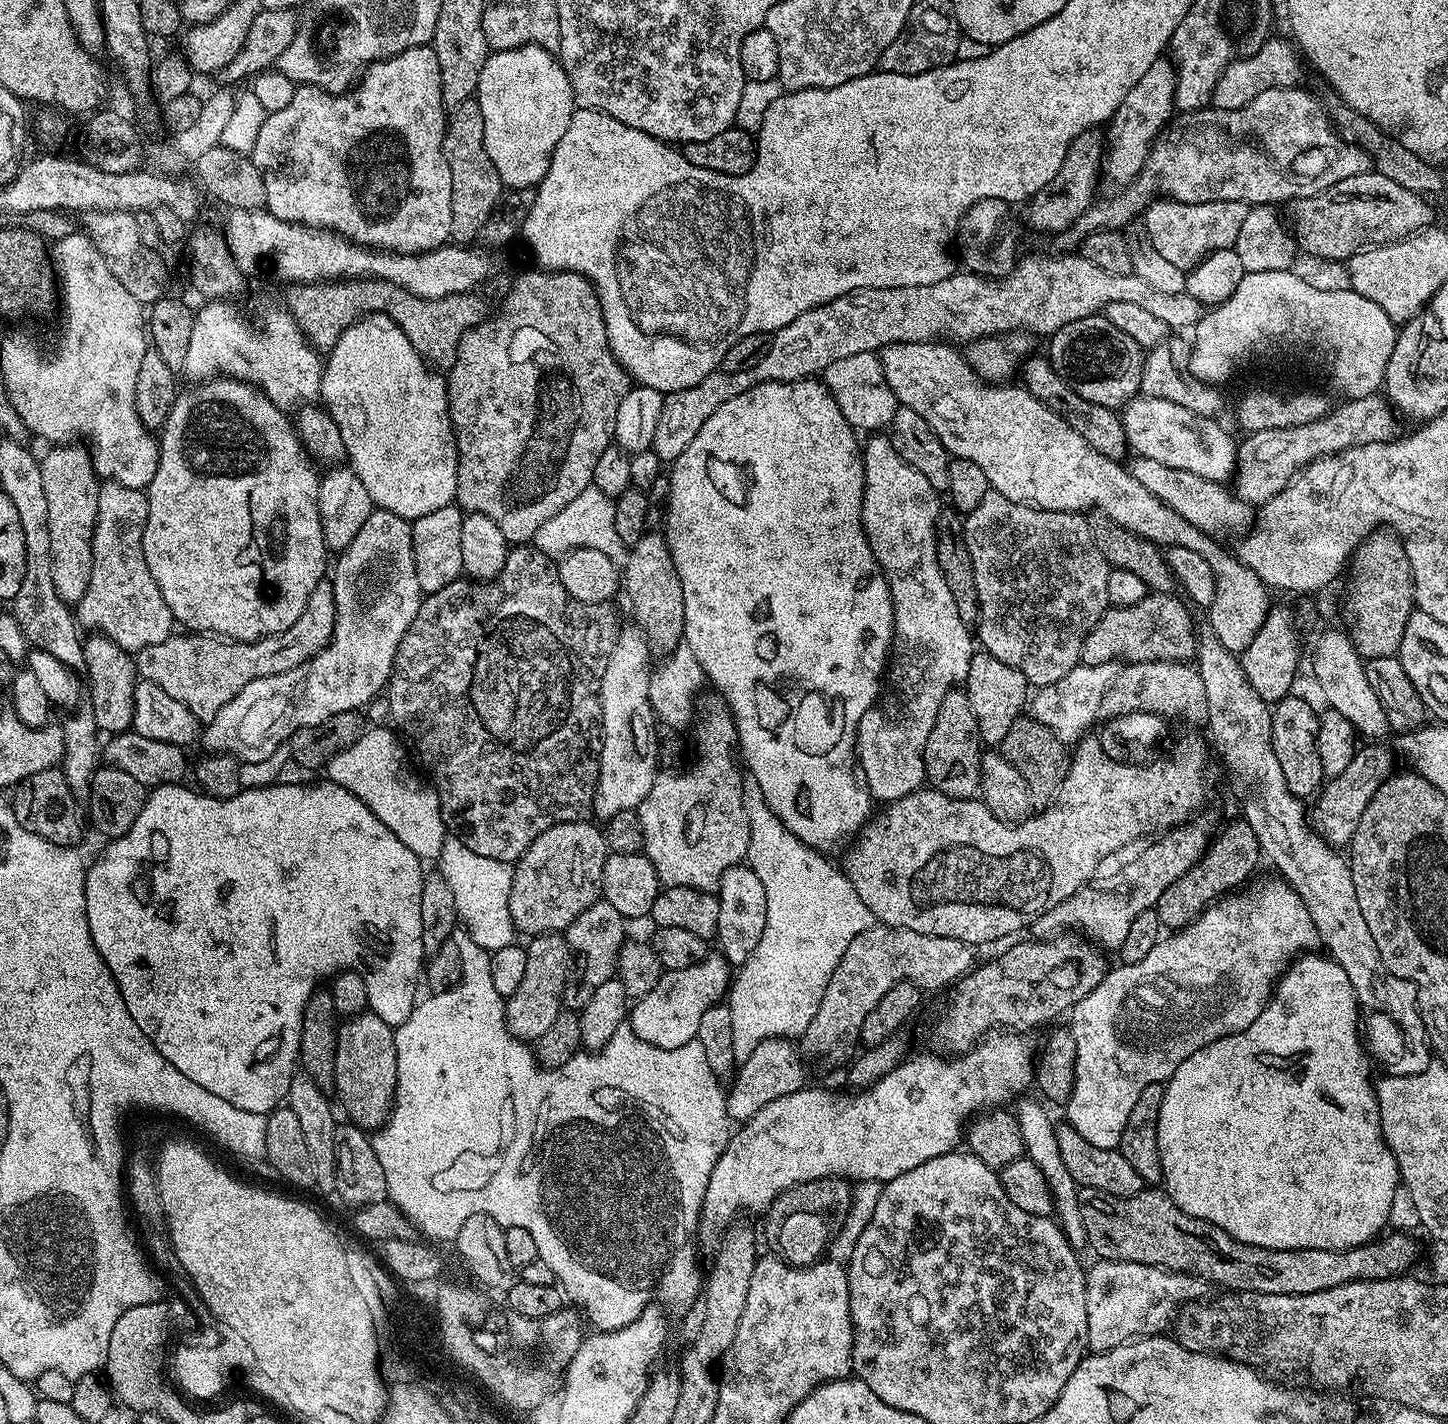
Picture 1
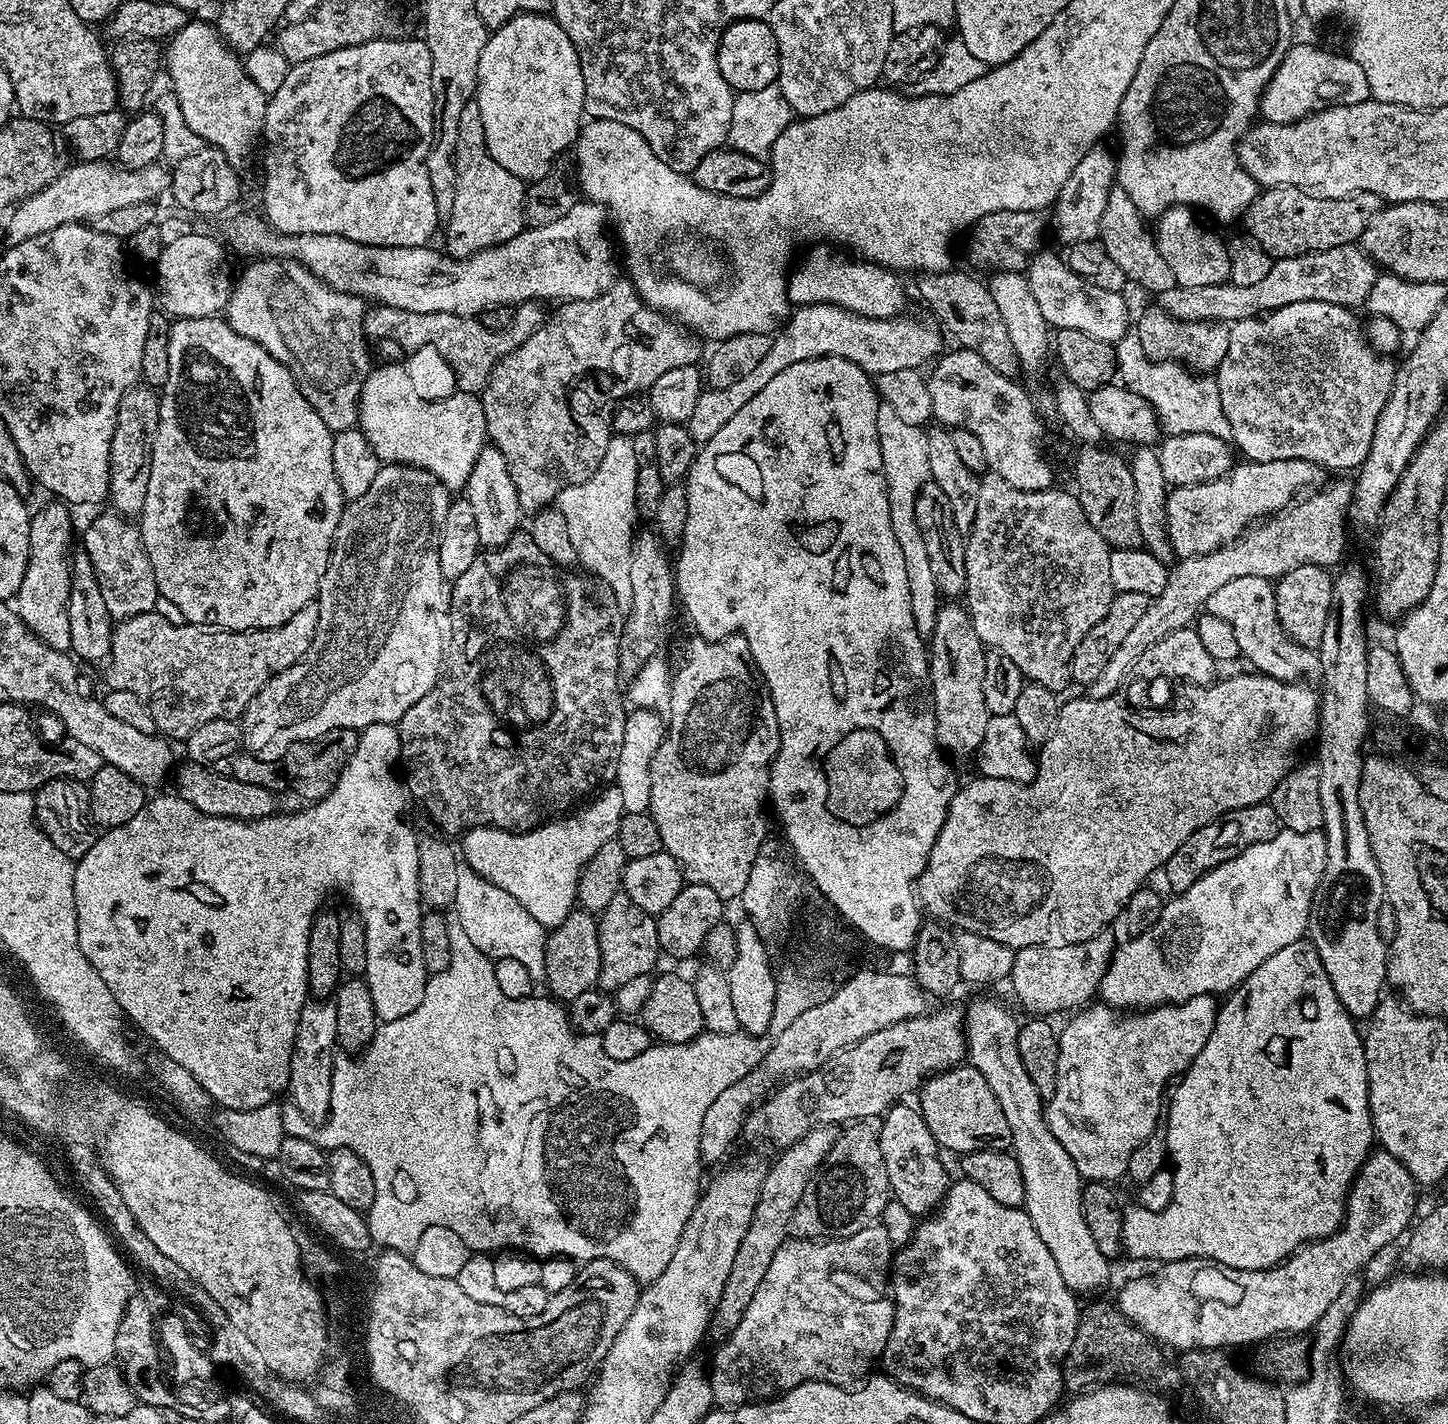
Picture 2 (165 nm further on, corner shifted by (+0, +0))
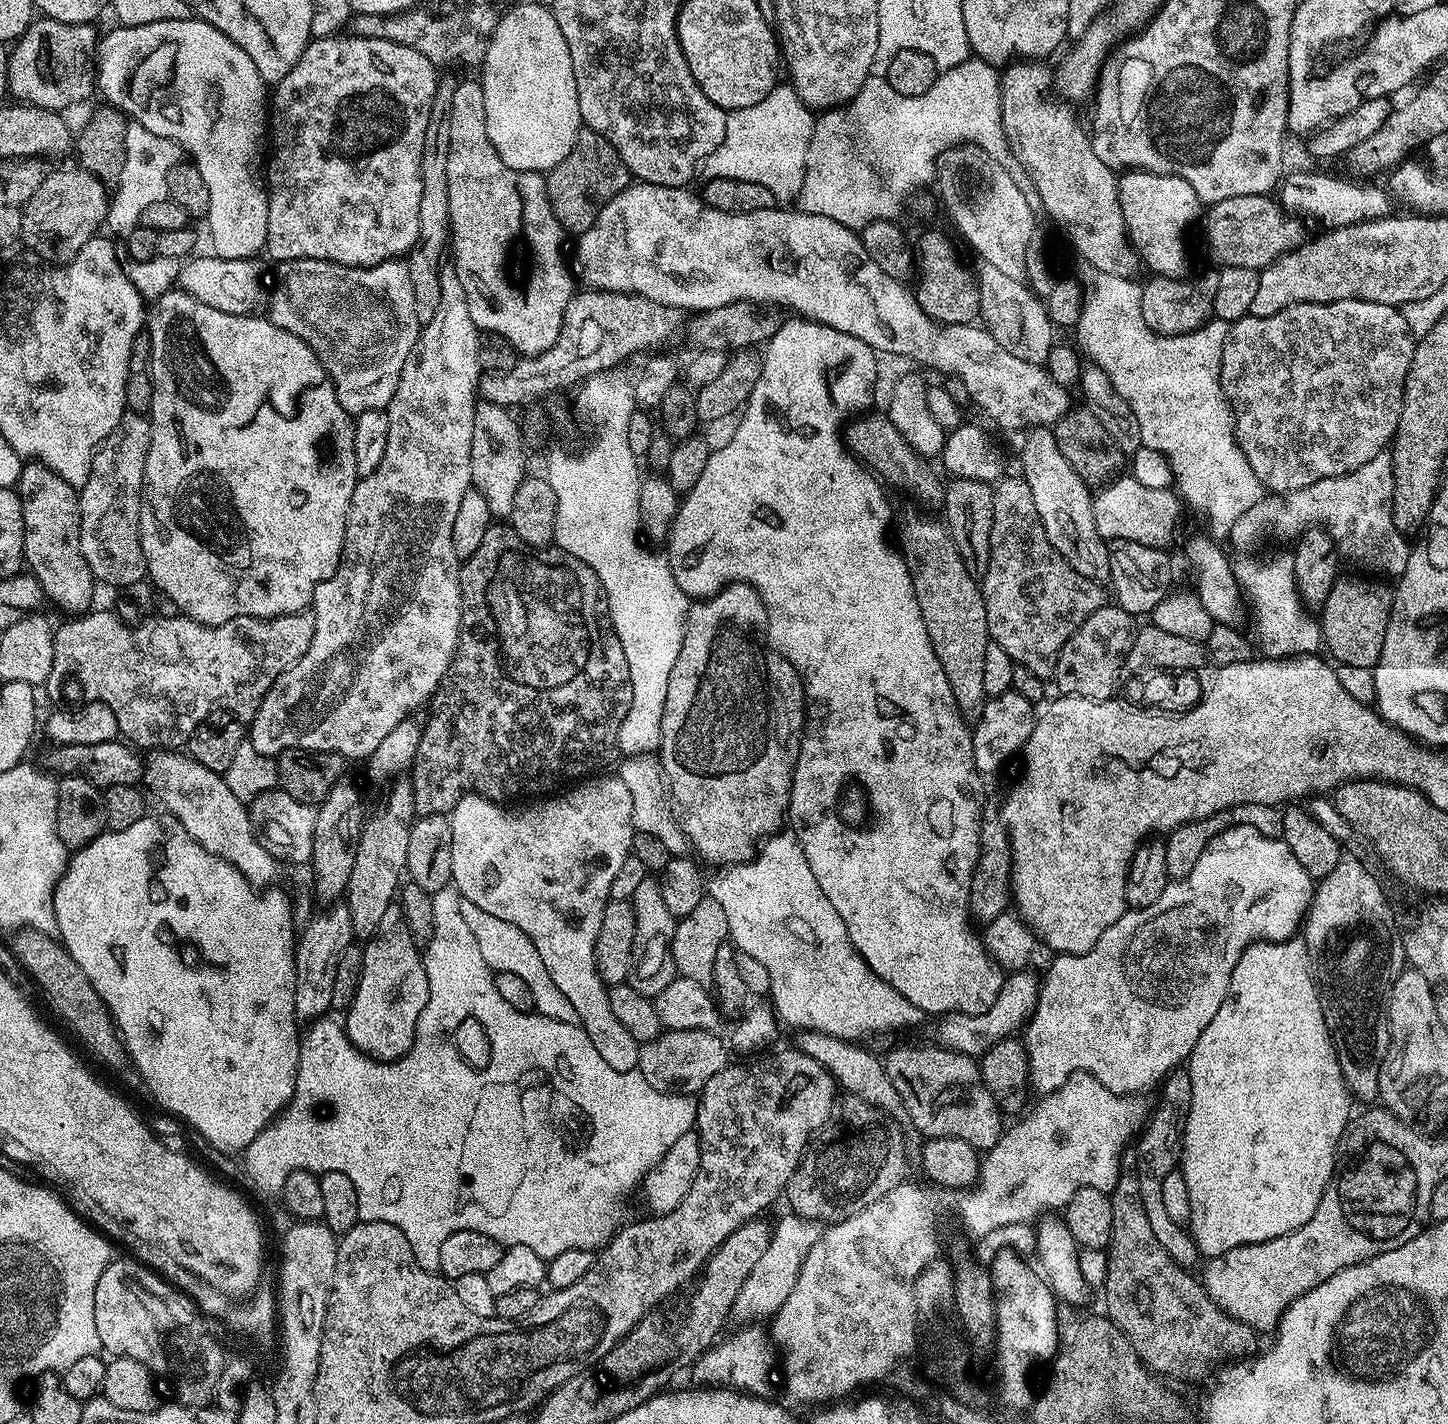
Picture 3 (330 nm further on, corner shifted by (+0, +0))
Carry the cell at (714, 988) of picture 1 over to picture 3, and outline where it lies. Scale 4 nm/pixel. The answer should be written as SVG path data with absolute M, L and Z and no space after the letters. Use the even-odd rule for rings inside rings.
M600 774L580 785L582 785L581 788L572 788L569 792L562 793L561 796L552 794L547 798L537 799L535 801L537 804L528 804L525 808L504 808L508 806L485 796L465 794L450 813L452 822L452 884L460 891L463 899L474 902L474 906L486 910L486 914L494 914L494 918L502 918L502 922L510 922L514 926L518 926L518 930L522 930L532 939L538 954L542 957L542 962L546 962L546 970L550 970L550 978L554 978L554 986L558 986L558 990L562 990L562 994L566 994L570 1006L574 1006L574 1014L579 1027L583 1028L584 1035L590 1038L590 1042L598 1050L598 1054L602 1054L602 1060L614 1070L623 1073L631 1072L639 1063L639 1045L633 1039L630 1030L608 1008L609 989L602 983L596 971L596 939L604 925L604 908L608 905L612 895L614 876L618 874L622 862L626 862L630 849L633 847L632 807L634 806L634 798L630 798L630 790L627 788L626 782L622 782L619 775L616 774Z

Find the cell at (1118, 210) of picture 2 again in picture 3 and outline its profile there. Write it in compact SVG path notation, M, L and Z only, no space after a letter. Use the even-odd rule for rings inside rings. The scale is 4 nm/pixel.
M1024 58L1019 62L1012 62L1003 69L1000 77L1001 82L1001 116L1002 126L1005 130L1005 136L1008 139L1008 144L1012 148L1015 157L1019 159L1019 163L1023 165L1027 179L1032 179L1032 184L1036 187L1036 192L1040 195L1040 200L1044 203L1044 208L1064 227L1064 232L1068 235L1070 243L1076 247L1076 252L1089 264L1092 268L1097 268L1095 271L1101 276L1113 276L1114 278L1136 278L1139 277L1139 272L1142 272L1142 261L1140 256L1132 246L1131 240L1128 239L1128 231L1126 230L1126 222L1122 218L1122 206L1120 205L1120 185L1118 176L1113 169L1106 166L1106 162L1102 162L1102 158L1098 158L1098 154L1094 154L1092 142L1089 133L1082 125L1076 121L1076 116L1071 112L1067 103L1061 102L1059 99L1048 100L1048 91L1053 91L1054 88L1054 72L1053 69L1048 69L1044 62L1033 62L1031 59Z

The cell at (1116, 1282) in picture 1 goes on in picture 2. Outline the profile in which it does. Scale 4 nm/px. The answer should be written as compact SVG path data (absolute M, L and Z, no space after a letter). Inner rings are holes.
M1383 1150L1373 1151L1352 1182L1343 1225L1333 1236L1305 1244L1273 1268L1253 1272L1237 1268L1225 1270L1221 1265L1199 1256L1169 1260L1161 1263L1153 1276L1136 1276L1126 1281L1120 1288L1120 1297L1114 1300L1115 1307L1125 1320L1165 1349L1232 1350L1235 1344L1255 1346L1285 1334L1307 1333L1329 1309L1330 1302L1337 1298L1344 1284L1357 1275L1356 1271L1366 1267L1387 1244L1394 1243L1396 1239L1399 1241L1409 1231L1414 1220L1412 1211L1416 1208L1416 1191L1416 1181L1402 1162L1398 1162L1398 1158Z

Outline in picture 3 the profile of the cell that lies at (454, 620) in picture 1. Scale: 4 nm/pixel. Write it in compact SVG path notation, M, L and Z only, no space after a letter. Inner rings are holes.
M494 522L486 530L486 538L478 546L478 550L474 554L465 559L465 562L461 565L460 570L460 593L463 594L463 606L461 608L461 627L460 627L460 642L455 650L451 666L443 675L443 680L439 687L436 688L436 706L432 710L432 714L427 722L423 725L422 739L418 746L418 753L415 754L415 758L412 762L410 769L409 780L411 782L412 789L414 790L414 806L417 817L421 816L441 816L449 815L454 806L465 796L465 794L481 795L488 799L495 800L497 802L507 801L506 798L512 796L520 796L522 794L534 794L533 796L542 796L550 791L553 791L554 786L578 778L577 780L587 777L589 774L599 773L601 770L608 770L612 763L615 765L617 761L621 759L622 753L618 746L618 730L622 726L622 722L626 718L626 714L630 710L632 705L632 683L630 682L630 666L626 662L626 653L622 651L622 642L618 642L618 634L614 630L612 625L612 619L610 614L604 616L604 605L600 604L600 596L596 596L596 581L592 580L592 573L594 569L588 572L590 566L586 566L586 562L582 562L578 558L574 558L570 553L563 552L560 548L555 546L549 546L546 548L531 548L526 542L522 542L517 532L504 522Z

